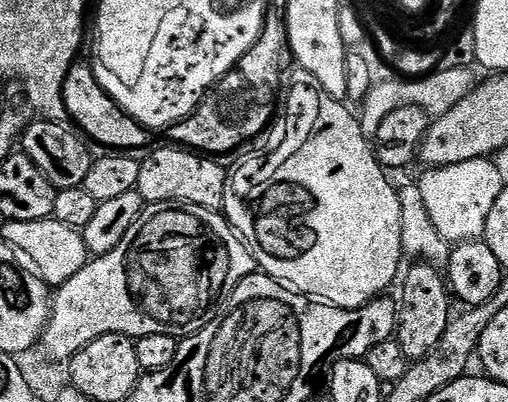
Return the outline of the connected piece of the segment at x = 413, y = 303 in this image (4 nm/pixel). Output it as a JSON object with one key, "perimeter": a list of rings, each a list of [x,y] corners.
{"perimeter":[[[416,262],[408,273],[403,273],[399,281],[400,300],[396,310],[396,331],[394,339],[400,355],[409,362],[415,362],[426,358],[434,346],[438,346],[438,338],[446,330],[450,313],[448,313],[448,300],[450,292],[446,287],[446,280],[443,275],[435,272],[433,265],[428,262]]]}

